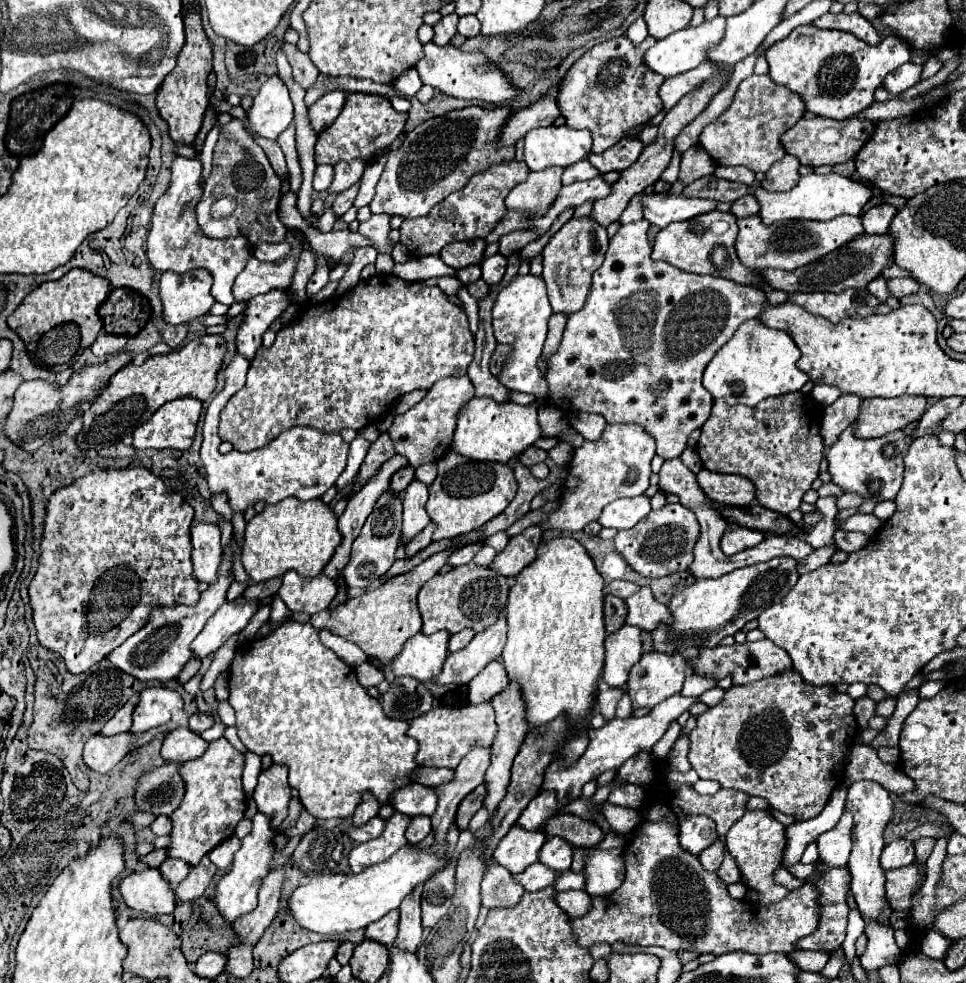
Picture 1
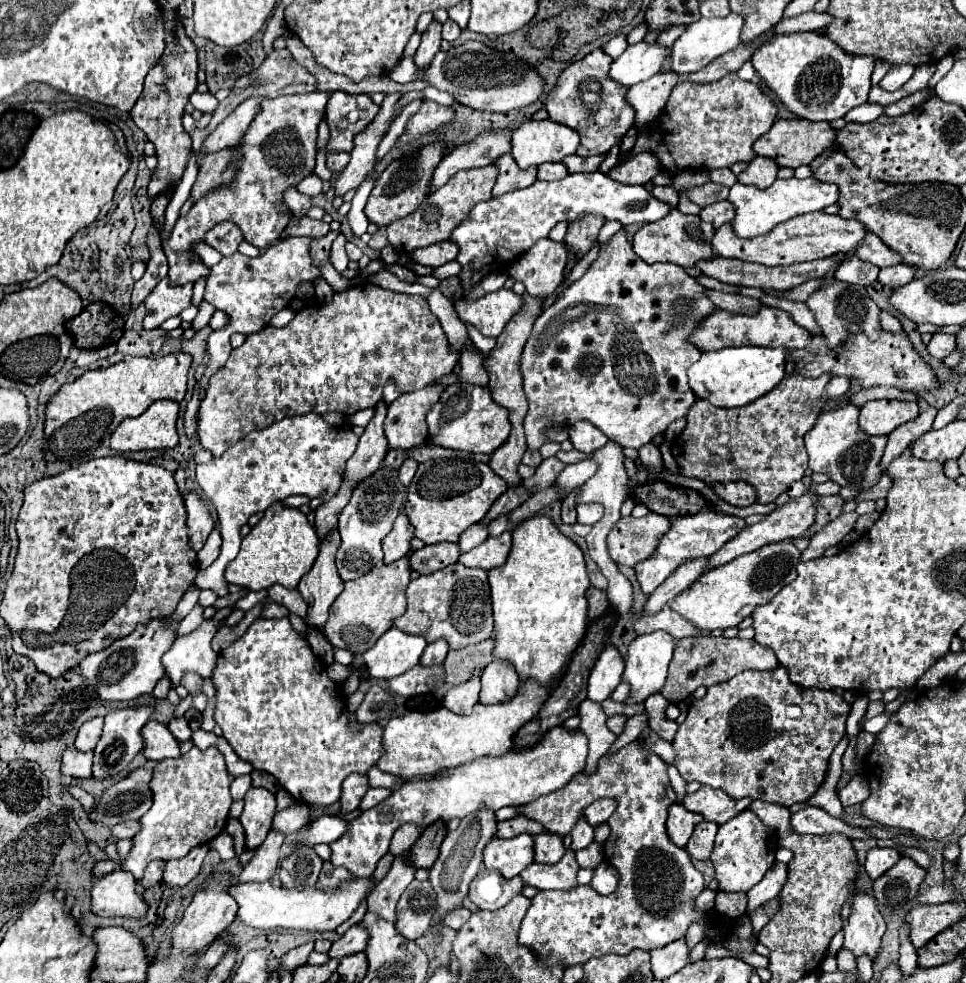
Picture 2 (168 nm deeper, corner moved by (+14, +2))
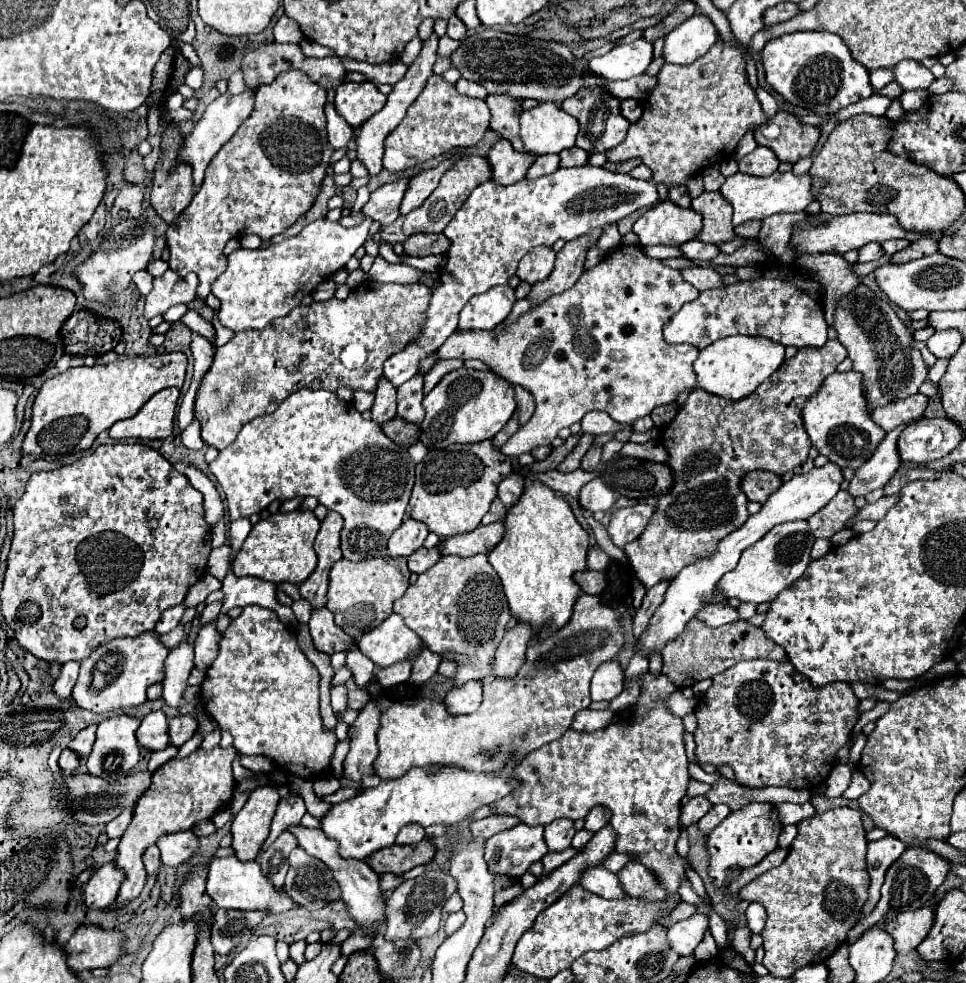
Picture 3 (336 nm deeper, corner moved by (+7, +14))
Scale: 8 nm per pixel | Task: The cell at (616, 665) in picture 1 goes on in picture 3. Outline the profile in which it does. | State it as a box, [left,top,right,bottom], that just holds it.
[590,660,624,700]

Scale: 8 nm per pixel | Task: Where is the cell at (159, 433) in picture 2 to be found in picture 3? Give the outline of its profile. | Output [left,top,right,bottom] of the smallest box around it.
[110,388,178,440]

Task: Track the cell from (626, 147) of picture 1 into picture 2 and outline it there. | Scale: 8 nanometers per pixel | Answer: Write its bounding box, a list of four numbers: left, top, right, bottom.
[563,154,605,174]

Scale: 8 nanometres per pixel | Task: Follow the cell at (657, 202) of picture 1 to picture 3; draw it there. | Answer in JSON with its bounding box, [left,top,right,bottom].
[384,166,658,388]

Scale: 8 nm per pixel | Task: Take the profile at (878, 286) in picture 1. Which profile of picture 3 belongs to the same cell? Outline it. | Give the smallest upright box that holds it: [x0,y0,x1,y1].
[858,242,882,262]

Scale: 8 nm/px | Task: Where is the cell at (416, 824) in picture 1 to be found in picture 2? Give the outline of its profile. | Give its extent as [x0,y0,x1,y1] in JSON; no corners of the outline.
[389,824,421,856]

